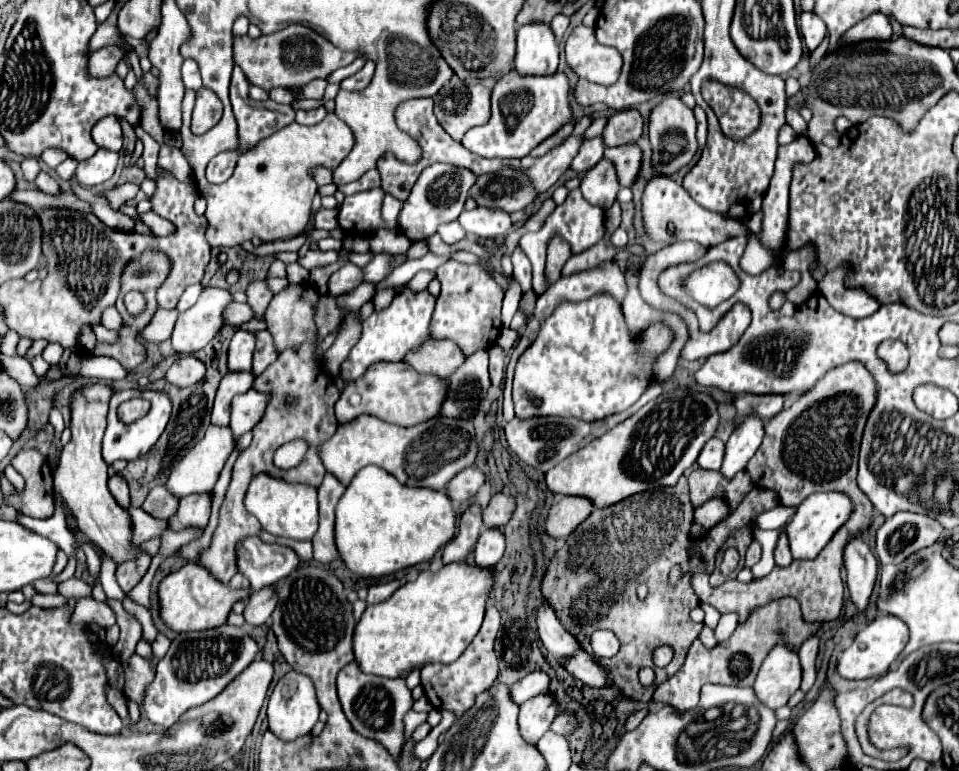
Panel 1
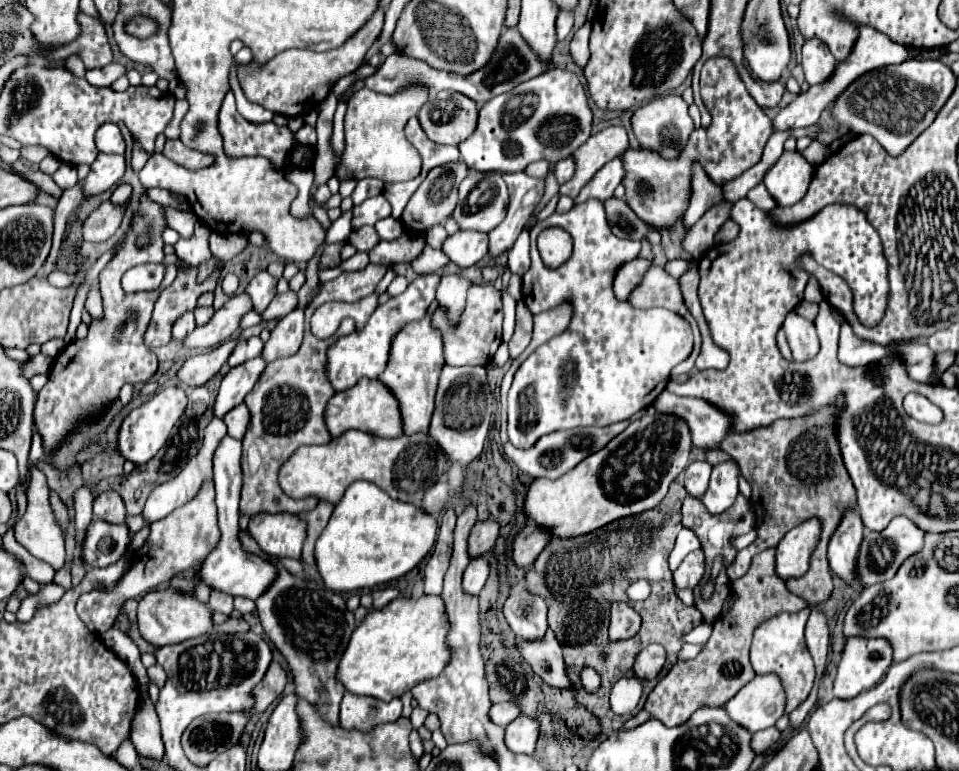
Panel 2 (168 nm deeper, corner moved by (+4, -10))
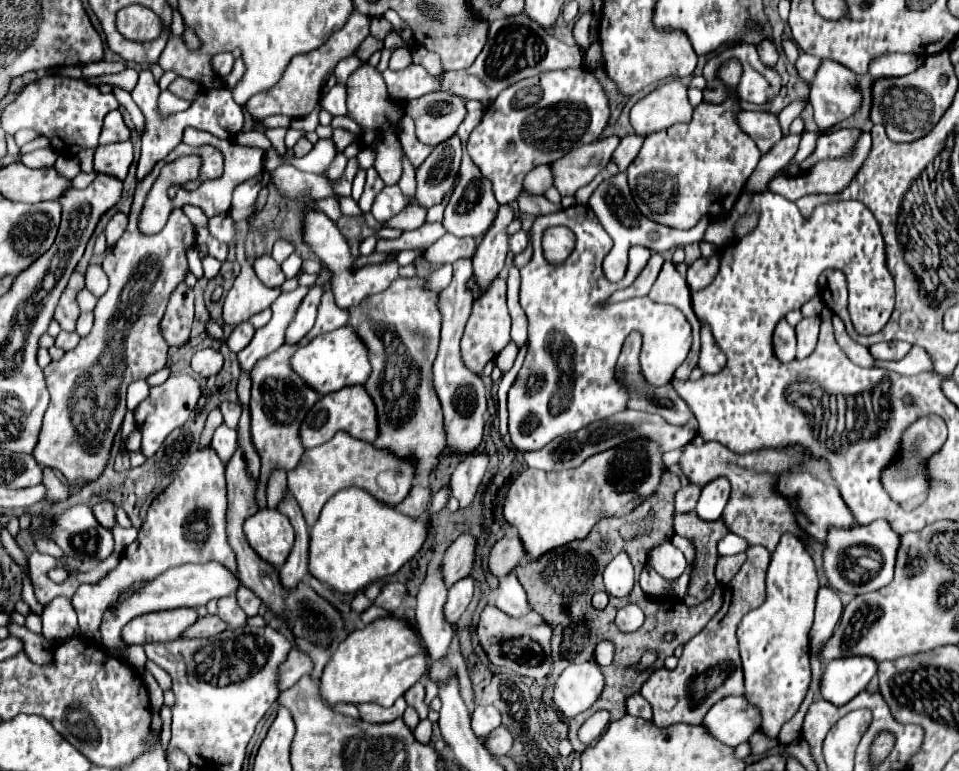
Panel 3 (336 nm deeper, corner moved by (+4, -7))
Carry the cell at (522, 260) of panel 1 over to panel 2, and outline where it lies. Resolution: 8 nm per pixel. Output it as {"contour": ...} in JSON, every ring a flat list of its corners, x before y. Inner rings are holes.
{"contour":[[522,230,518,236,514,248,508,252,508,268,514,274,524,274,530,266,530,240,528,240,528,230]]}

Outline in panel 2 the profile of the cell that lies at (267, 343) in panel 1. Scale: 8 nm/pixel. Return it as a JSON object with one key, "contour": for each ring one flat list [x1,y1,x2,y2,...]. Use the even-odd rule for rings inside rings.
{"contour":[[296,308,284,316,278,326,270,332,270,340,264,344,264,358,272,362,276,358,286,358,298,352,304,336,304,310]]}

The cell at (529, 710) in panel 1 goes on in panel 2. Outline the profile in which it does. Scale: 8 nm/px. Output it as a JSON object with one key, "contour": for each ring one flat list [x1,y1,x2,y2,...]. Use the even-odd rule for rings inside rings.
{"contour":[[518,716,506,726,504,742,510,752,516,754,534,754,538,740,538,720,528,716]]}

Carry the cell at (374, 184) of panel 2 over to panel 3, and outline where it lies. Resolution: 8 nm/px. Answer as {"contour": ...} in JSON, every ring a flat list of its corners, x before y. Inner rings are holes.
{"contour":[[370,167,370,169,366,171,366,185,364,185,364,193,362,193,360,201,358,201,358,205,360,205,360,209,362,209,364,213,370,211,370,205,372,205,374,197,382,191,382,187,384,187,382,179,378,179,378,173,374,171,374,167]]}

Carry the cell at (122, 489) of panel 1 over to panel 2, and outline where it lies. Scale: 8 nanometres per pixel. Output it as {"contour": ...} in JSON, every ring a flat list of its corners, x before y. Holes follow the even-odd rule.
{"contour":[[108,490,100,496,96,496,94,516,98,520,110,522,110,524,122,524,124,518,126,518,126,510,124,510,124,502,122,502,120,494,114,492,114,490]]}

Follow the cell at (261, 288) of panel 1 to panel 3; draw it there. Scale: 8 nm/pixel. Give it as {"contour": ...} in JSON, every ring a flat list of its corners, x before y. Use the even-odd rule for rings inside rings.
{"contour":[[270,255,258,257,258,259,254,261,254,271,256,271,258,279,260,279,266,287,274,287,274,289,276,289,276,287,280,287,280,285,286,281,280,265,278,265]]}

